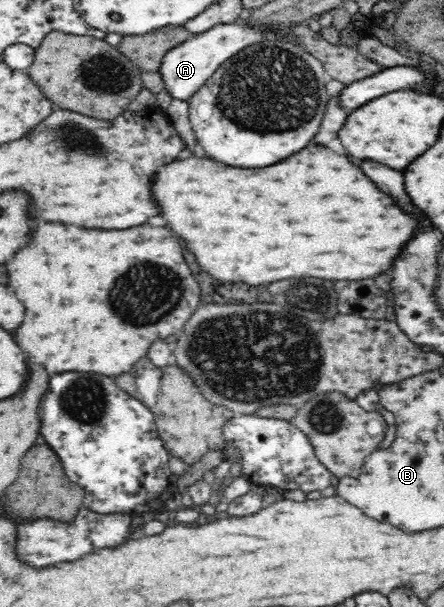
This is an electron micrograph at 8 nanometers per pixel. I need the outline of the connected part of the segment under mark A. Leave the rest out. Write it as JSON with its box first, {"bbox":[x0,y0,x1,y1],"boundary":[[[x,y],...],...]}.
{"bbox":[159,20,290,101],"boundary":[[[236,20],[230,24],[216,24],[208,31],[192,35],[182,44],[171,48],[162,59],[159,73],[162,74],[164,85],[172,99],[188,101],[231,56],[250,45],[270,39],[290,39],[289,30],[290,28],[275,28],[267,24],[249,24],[244,21],[240,23]]]}

